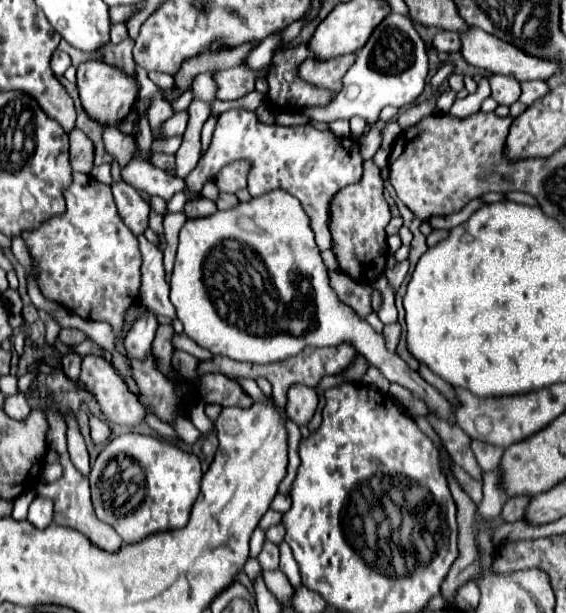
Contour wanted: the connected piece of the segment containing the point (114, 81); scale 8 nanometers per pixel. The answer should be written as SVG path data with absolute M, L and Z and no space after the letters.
M89 60L77 66L77 88L81 96L81 104L87 110L87 114L99 122L99 124L117 124L121 122L133 108L137 96L139 96L139 86L133 76L125 74L123 70L109 66L99 60Z

